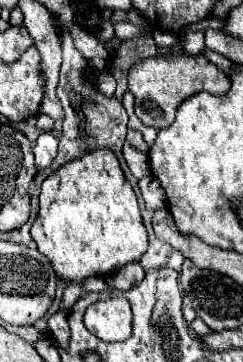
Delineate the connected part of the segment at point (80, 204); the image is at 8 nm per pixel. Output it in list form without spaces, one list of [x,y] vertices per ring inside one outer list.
[[[110,149],[86,153],[58,167],[44,179],[40,189],[40,211],[30,233],[38,245],[38,251],[50,259],[56,277],[68,283],[84,283],[90,277],[110,277],[126,263],[140,261],[148,249],[148,233],[140,217],[136,195],[124,179],[118,157]]]

